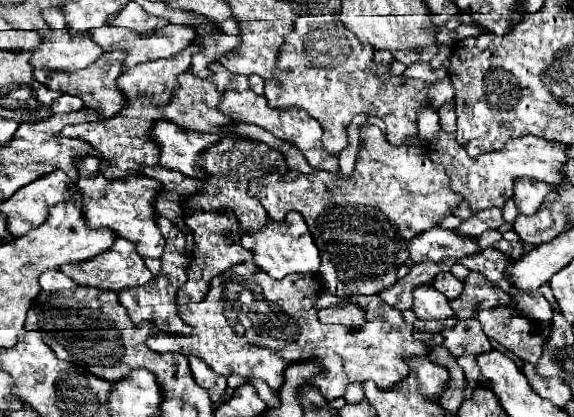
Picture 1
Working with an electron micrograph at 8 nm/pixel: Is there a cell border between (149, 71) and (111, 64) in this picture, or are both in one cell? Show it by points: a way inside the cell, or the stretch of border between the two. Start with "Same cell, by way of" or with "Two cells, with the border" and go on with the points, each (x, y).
Two cells, with the border (101, 119), (111, 118), (124, 109), (125, 96), (121, 90), (118, 90), (117, 79), (120, 74), (125, 72), (125, 69)

